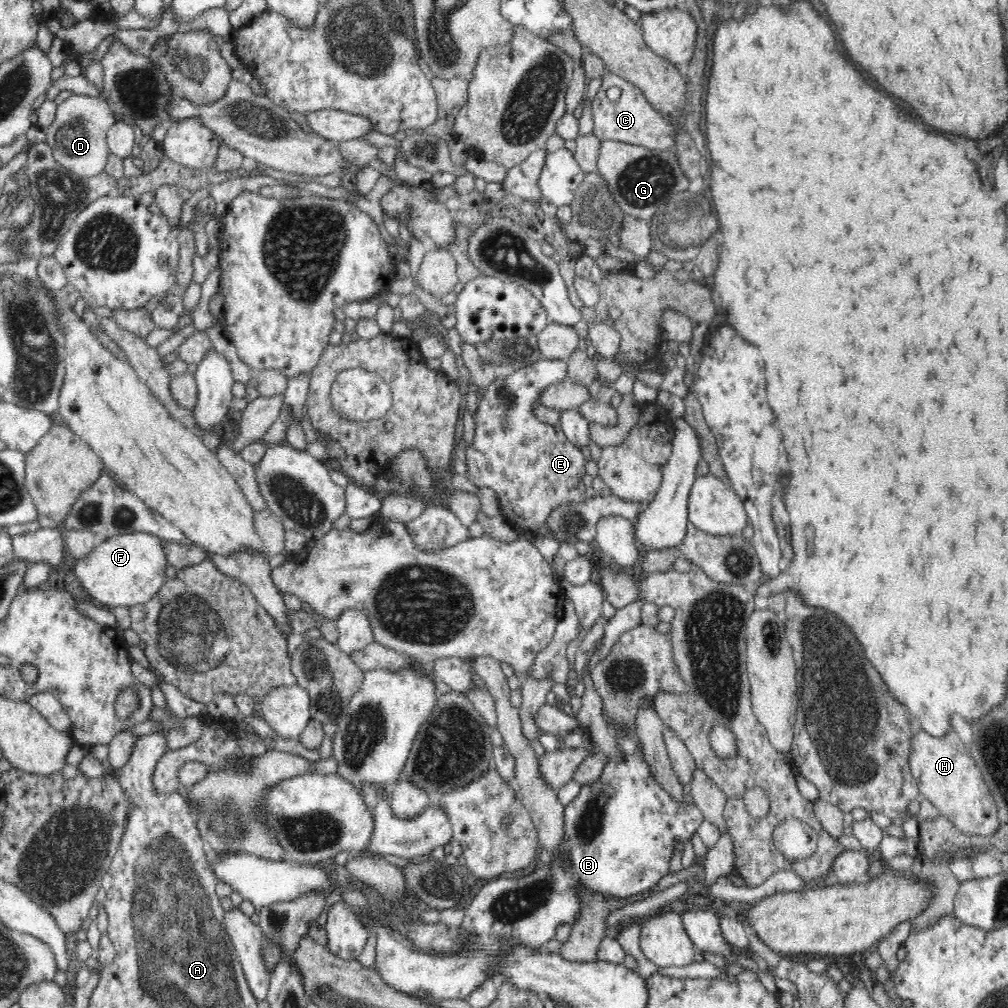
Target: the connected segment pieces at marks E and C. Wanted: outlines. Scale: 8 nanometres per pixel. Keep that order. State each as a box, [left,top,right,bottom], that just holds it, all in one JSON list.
[[466,357,586,532],[592,71,678,150]]

